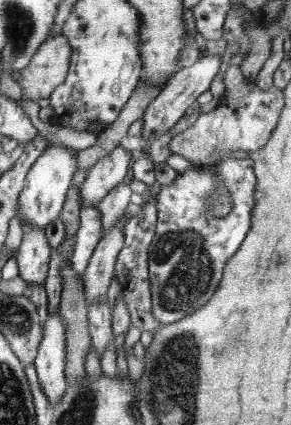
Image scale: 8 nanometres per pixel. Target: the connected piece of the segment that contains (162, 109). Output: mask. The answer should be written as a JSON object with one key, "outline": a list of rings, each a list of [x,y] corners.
{"outline":[[[208,53],[207,56],[201,55],[199,59],[193,65],[190,65],[189,67],[181,68],[169,81],[163,86],[163,89],[159,91],[159,94],[157,94],[157,97],[153,98],[151,100],[151,103],[149,103],[149,106],[147,106],[147,109],[145,110],[145,113],[143,114],[143,130],[141,130],[141,136],[144,136],[144,141],[149,143],[149,147],[151,143],[154,143],[157,139],[161,138],[161,135],[163,133],[167,133],[167,131],[171,131],[171,127],[175,125],[175,123],[179,123],[186,119],[185,111],[197,101],[197,97],[203,93],[203,91],[209,90],[209,87],[211,83],[213,83],[213,78],[218,74],[219,67],[221,65],[222,61],[219,55],[210,55]]]}

